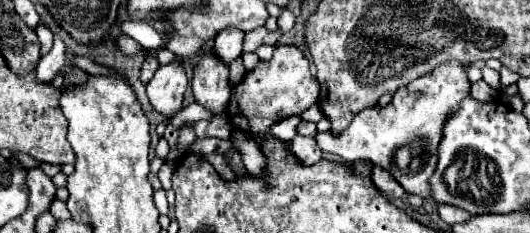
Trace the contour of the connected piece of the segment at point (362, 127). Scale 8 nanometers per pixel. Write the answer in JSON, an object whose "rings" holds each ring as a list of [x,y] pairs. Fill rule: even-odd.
{"rings":[[[461,61],[441,63],[433,73],[397,89],[387,107],[375,105],[357,113],[349,129],[341,135],[317,133],[317,147],[327,153],[337,153],[349,163],[371,161],[389,171],[407,193],[431,199],[429,177],[437,167],[437,145],[441,143],[445,117],[449,111],[459,109],[469,91],[471,81],[467,79],[467,65],[461,65]]]}

